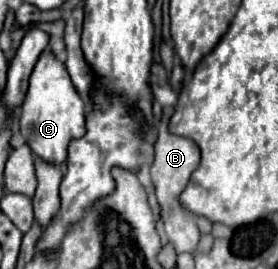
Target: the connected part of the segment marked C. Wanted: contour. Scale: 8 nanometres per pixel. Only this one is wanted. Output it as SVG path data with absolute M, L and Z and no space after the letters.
M44 50L42 54L44 56L40 56L30 76L30 88L18 116L18 126L34 156L42 158L48 164L60 166L68 158L70 140L82 138L86 134L86 106L74 90L64 64L50 50Z

